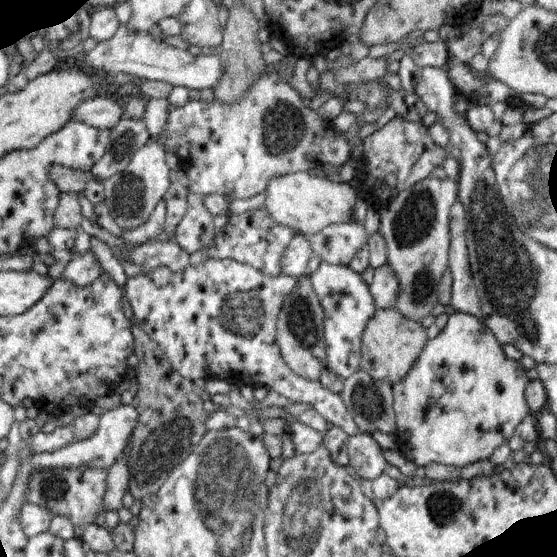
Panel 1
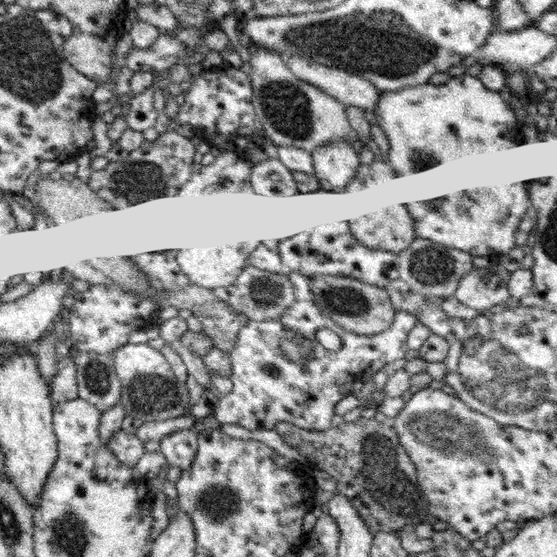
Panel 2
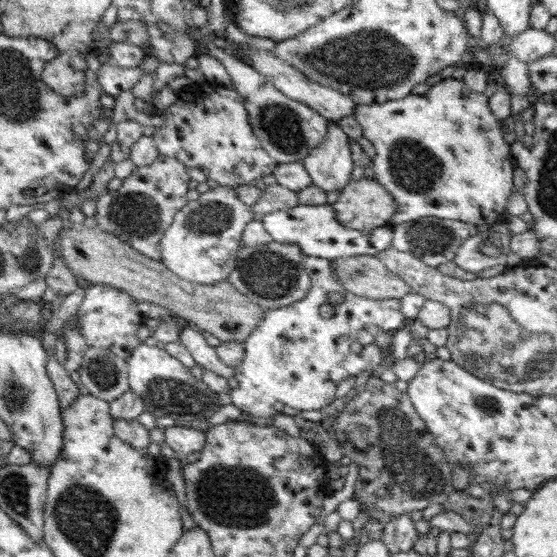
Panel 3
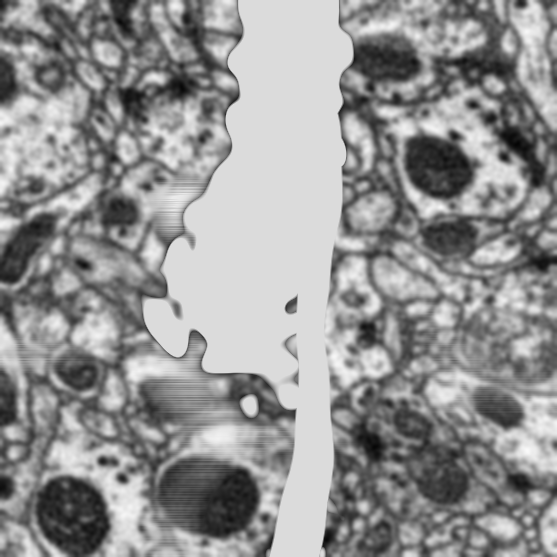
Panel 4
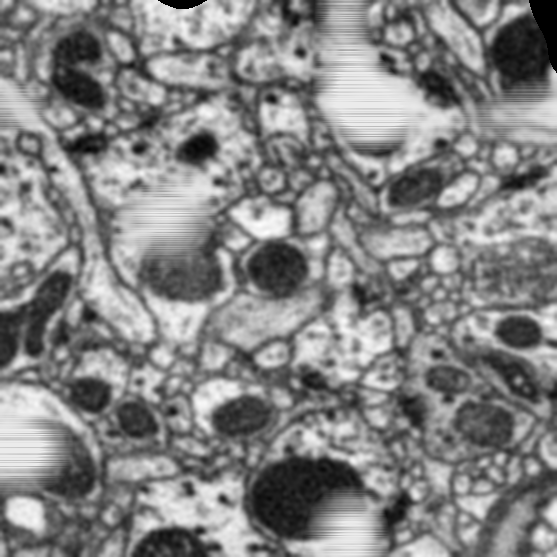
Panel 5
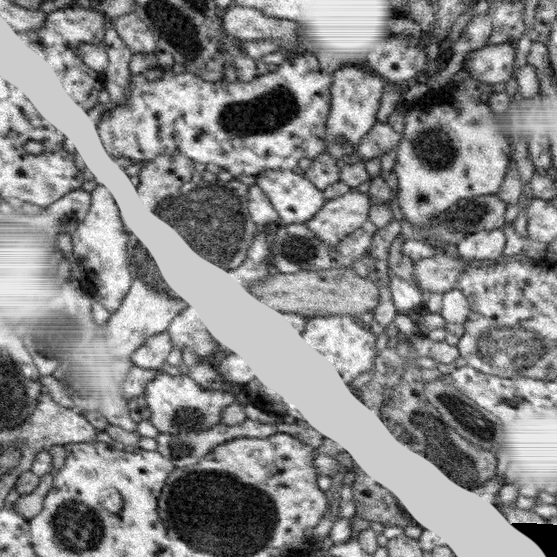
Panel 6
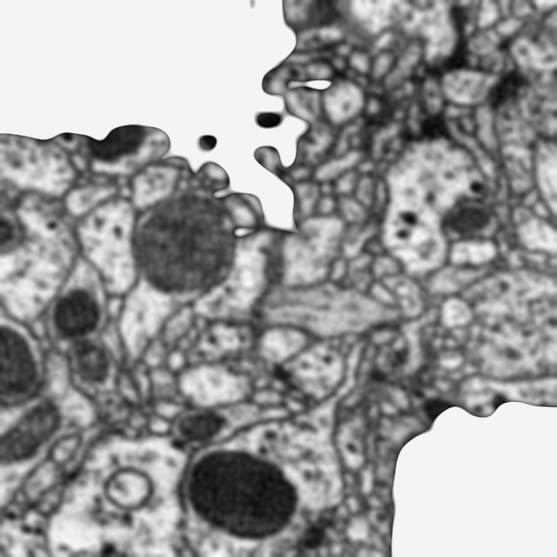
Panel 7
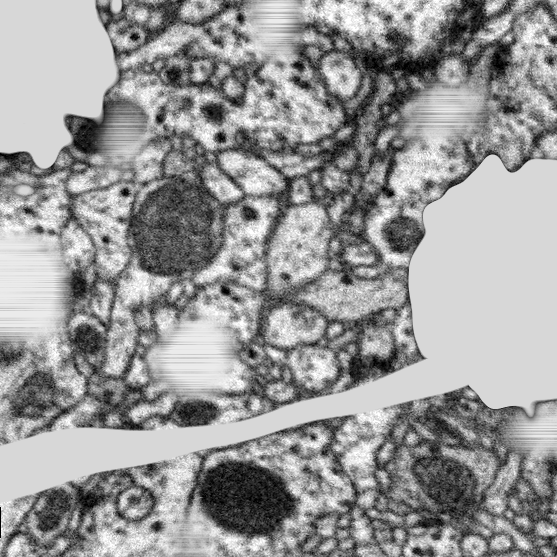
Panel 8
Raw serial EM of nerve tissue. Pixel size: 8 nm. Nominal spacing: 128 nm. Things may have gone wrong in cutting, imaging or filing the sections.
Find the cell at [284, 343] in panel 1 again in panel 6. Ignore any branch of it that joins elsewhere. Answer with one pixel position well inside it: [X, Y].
[440, 275]

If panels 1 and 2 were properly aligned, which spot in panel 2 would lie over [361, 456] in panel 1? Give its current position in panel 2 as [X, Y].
[477, 299]

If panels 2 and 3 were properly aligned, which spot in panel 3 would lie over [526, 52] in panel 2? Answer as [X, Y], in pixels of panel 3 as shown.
[511, 52]

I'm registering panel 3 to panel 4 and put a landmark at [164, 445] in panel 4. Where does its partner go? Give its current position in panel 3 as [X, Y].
[186, 445]

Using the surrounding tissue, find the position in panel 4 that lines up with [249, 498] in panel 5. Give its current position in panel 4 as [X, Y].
[156, 477]

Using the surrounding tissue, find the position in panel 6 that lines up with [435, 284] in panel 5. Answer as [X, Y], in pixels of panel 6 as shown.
[433, 326]

